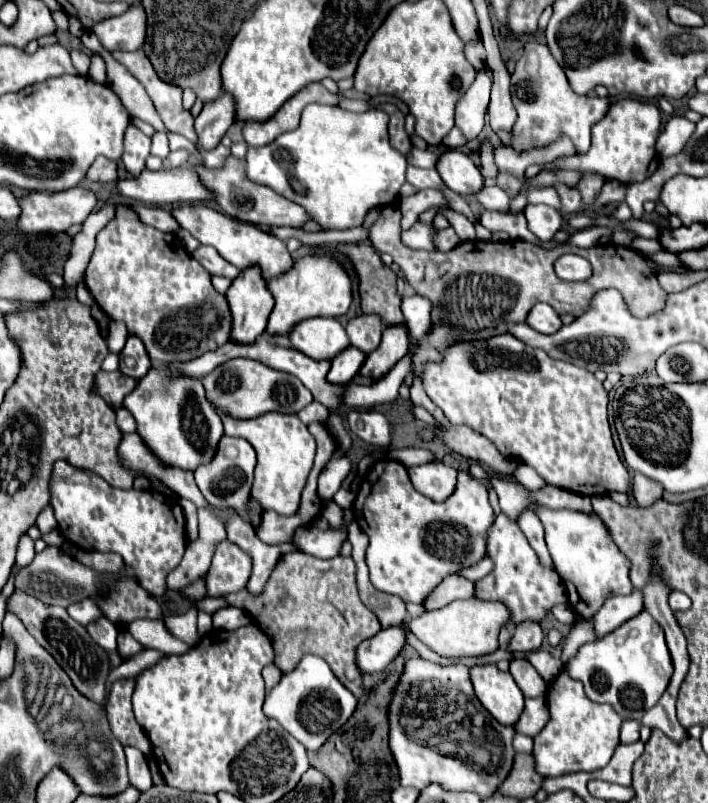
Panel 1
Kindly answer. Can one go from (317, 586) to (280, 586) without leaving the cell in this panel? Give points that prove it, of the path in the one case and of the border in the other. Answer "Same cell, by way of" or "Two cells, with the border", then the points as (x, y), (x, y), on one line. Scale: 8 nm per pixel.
Same cell, by way of (298, 583)

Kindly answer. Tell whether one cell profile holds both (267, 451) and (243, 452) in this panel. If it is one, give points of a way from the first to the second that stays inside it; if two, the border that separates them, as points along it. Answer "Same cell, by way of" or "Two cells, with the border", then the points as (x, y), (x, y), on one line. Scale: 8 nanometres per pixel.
Two cells, with the border (225, 435), (244, 438), (244, 440), (250, 442), (252, 448), (256, 451), (257, 464), (250, 492), (252, 500)

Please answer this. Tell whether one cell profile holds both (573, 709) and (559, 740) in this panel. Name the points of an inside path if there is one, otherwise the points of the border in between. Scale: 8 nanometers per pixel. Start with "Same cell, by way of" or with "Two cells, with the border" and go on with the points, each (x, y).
Same cell, by way of (563, 722)

